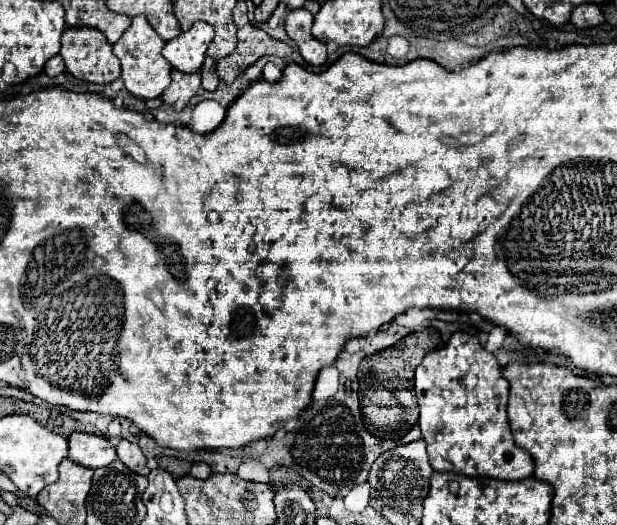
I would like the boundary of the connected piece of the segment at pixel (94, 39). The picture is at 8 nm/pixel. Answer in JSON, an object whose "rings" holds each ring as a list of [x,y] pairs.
{"rings":[[[67,27],[59,55],[73,77],[89,83],[113,83],[121,75],[111,43],[97,29]]]}

